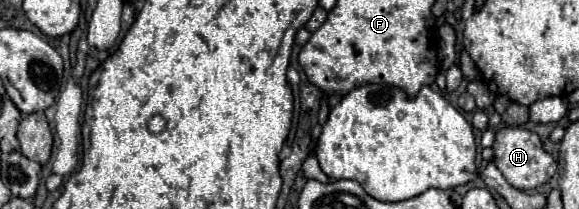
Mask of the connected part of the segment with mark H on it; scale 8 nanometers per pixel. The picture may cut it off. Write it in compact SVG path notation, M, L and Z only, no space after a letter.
M503 127L503 129L499 129L497 135L495 135L493 149L495 149L493 163L503 173L507 183L513 185L519 191L529 191L529 189L535 189L539 185L547 183L557 171L557 161L543 149L537 133L533 133L529 129L523 129L523 127Z

